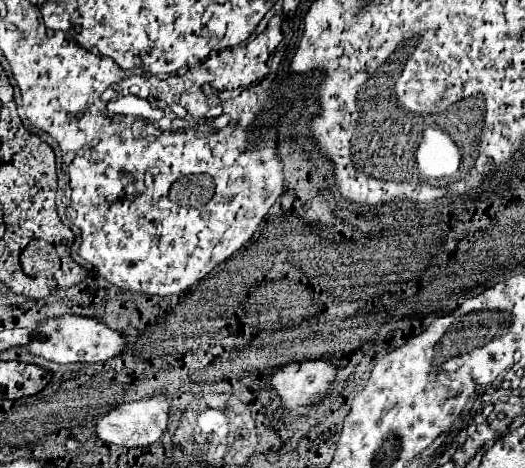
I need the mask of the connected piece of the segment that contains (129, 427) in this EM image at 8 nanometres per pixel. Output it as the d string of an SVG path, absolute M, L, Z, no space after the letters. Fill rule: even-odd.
M155 395L143 401L133 401L133 403L115 407L97 423L95 431L97 431L97 437L107 445L119 445L127 449L147 447L147 445L153 445L165 433L169 423L169 413L171 413L171 399L167 395Z

